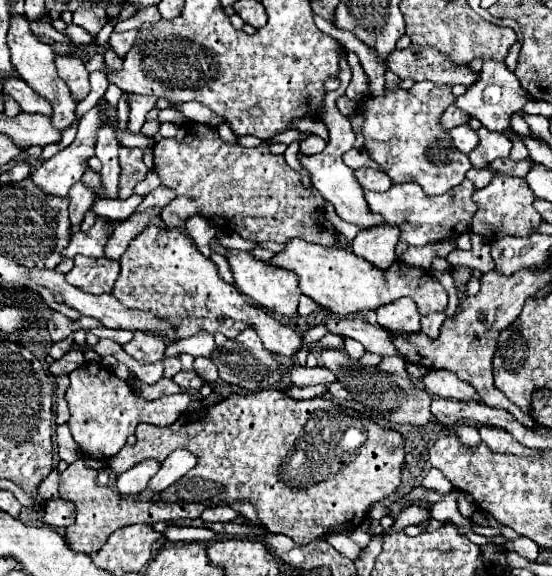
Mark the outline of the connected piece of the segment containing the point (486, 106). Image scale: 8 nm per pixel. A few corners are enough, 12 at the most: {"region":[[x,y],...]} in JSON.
{"region":[[486,58],[456,106],[490,132],[510,134],[512,160],[528,148],[512,114],[530,100],[506,62]]}

